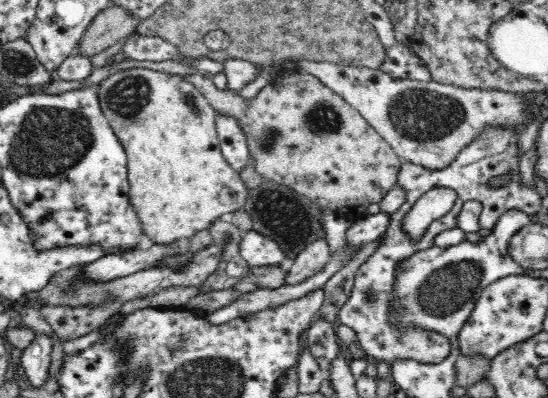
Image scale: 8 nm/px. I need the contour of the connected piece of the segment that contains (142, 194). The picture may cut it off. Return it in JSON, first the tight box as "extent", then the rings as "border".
{"extent":[97,68,249,245],"border":[[[132,68],[117,71],[103,79],[97,89],[98,101],[100,107],[108,118],[109,124],[125,149],[127,155],[127,178],[129,181],[129,200],[133,210],[140,220],[143,234],[158,245],[170,245],[174,241],[189,241],[190,238],[202,229],[208,229],[216,219],[219,219],[224,213],[234,213],[238,209],[243,209],[247,202],[249,189],[244,185],[243,178],[240,174],[228,164],[222,150],[219,146],[219,138],[216,131],[215,119],[217,113],[209,104],[209,101],[187,81],[186,77],[180,75],[170,75],[165,72],[157,72],[148,68]]]}

